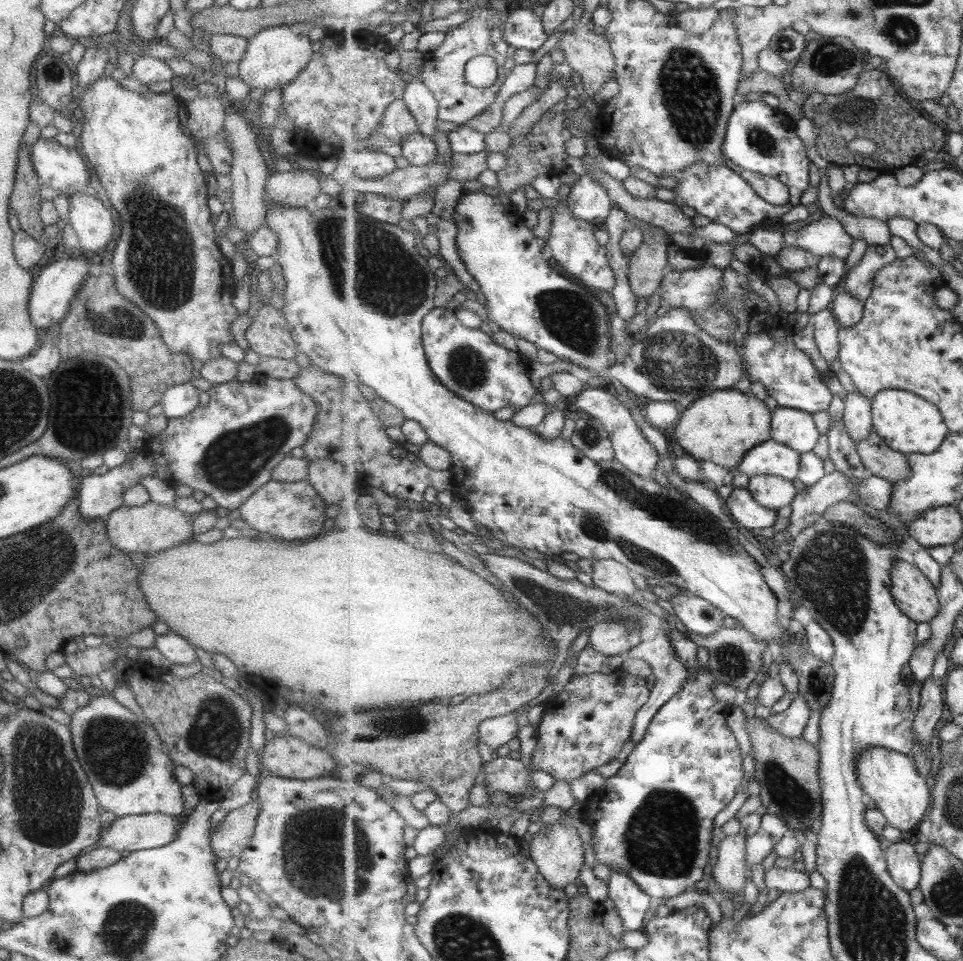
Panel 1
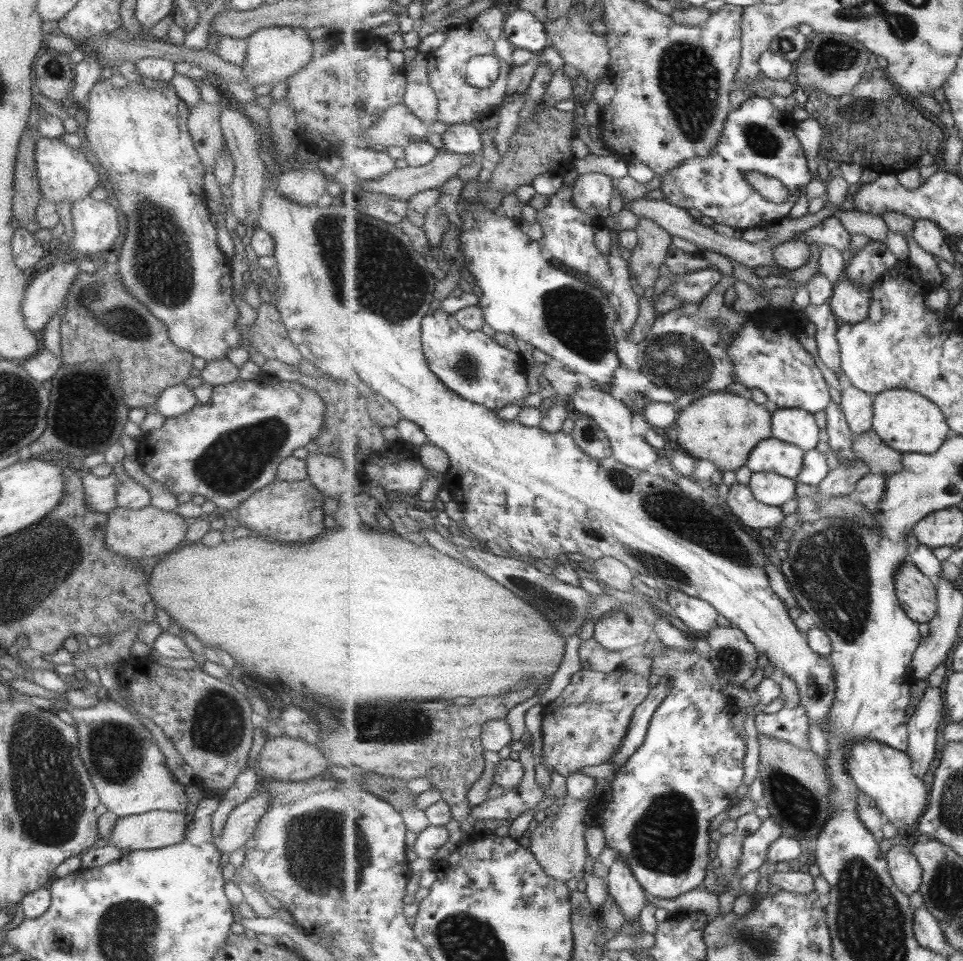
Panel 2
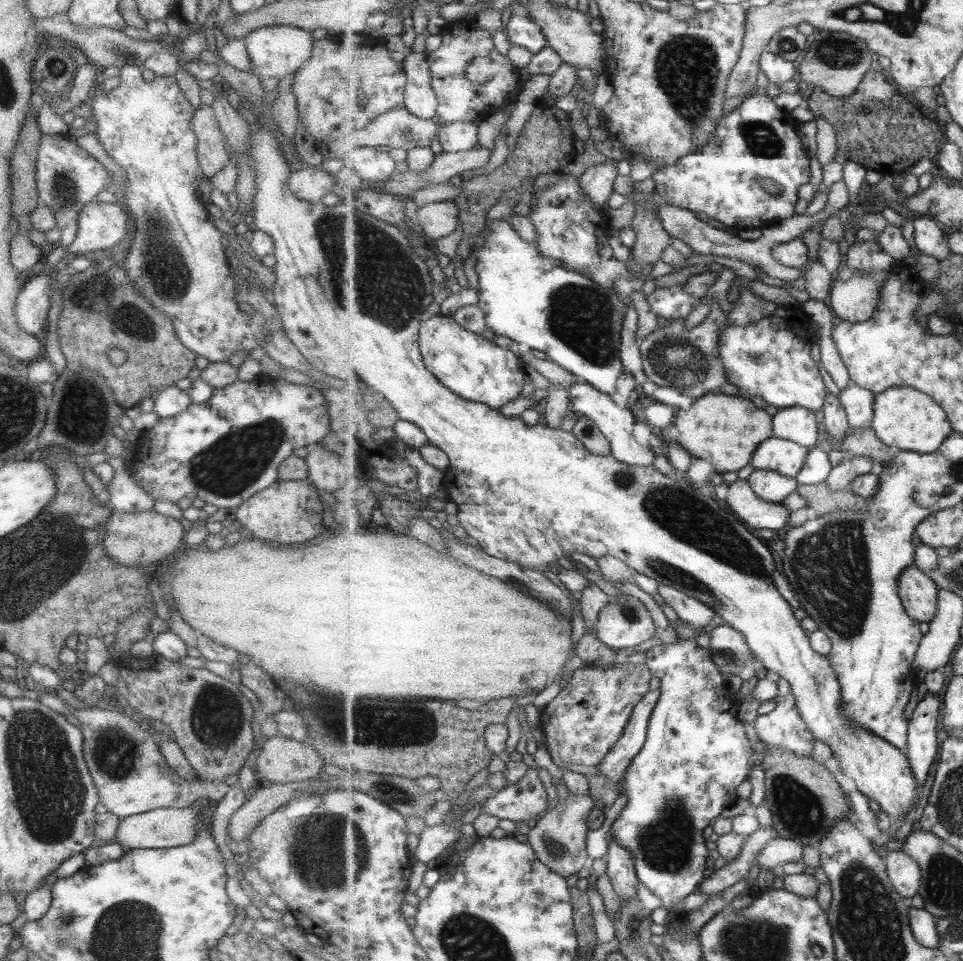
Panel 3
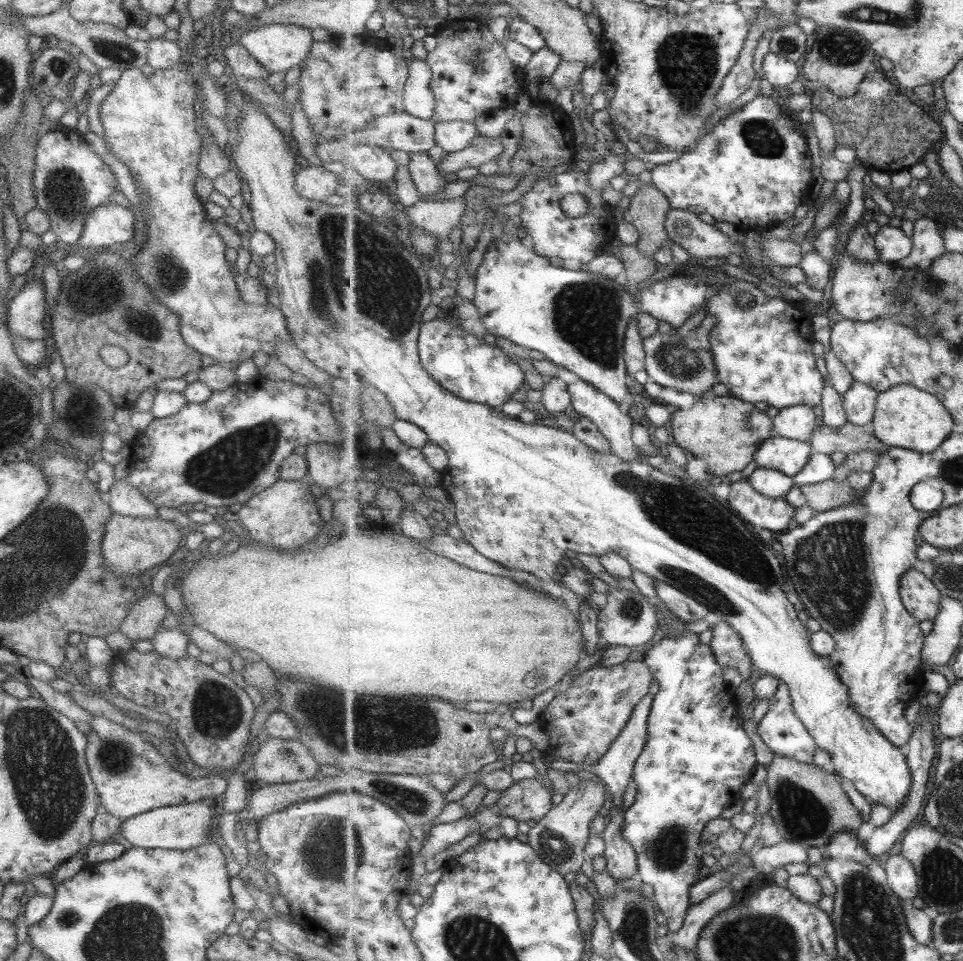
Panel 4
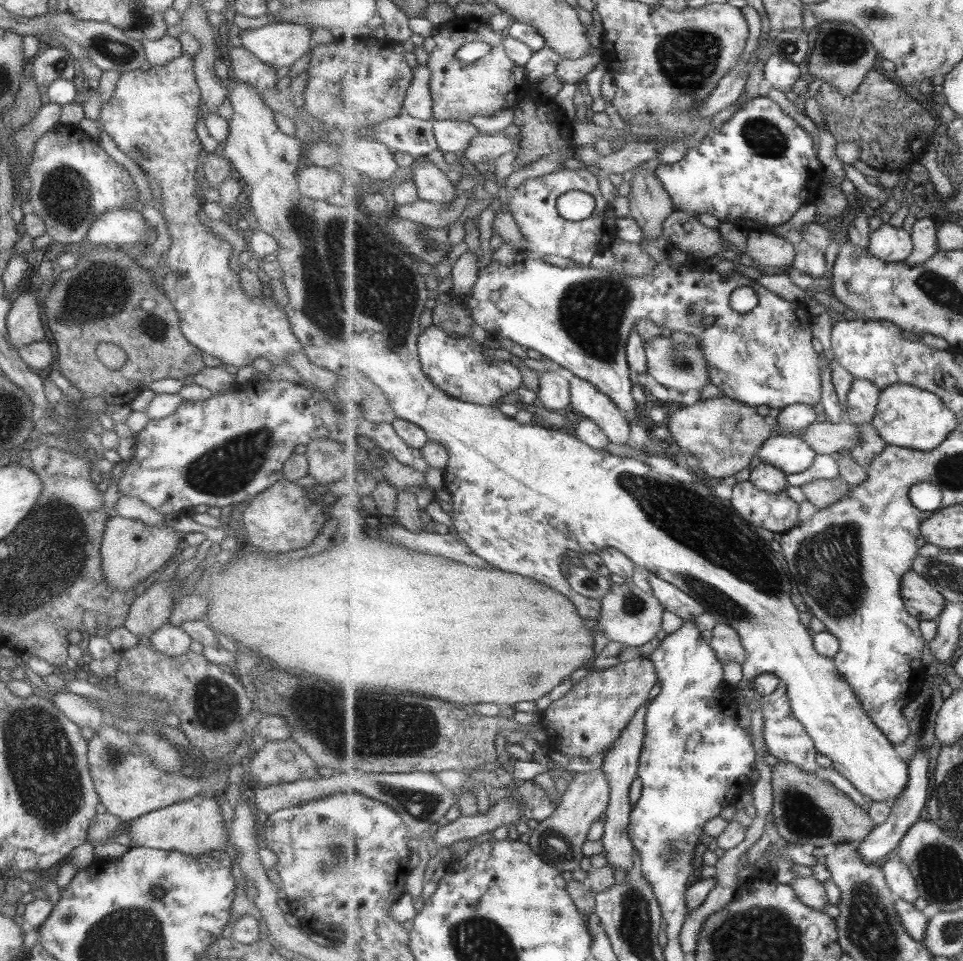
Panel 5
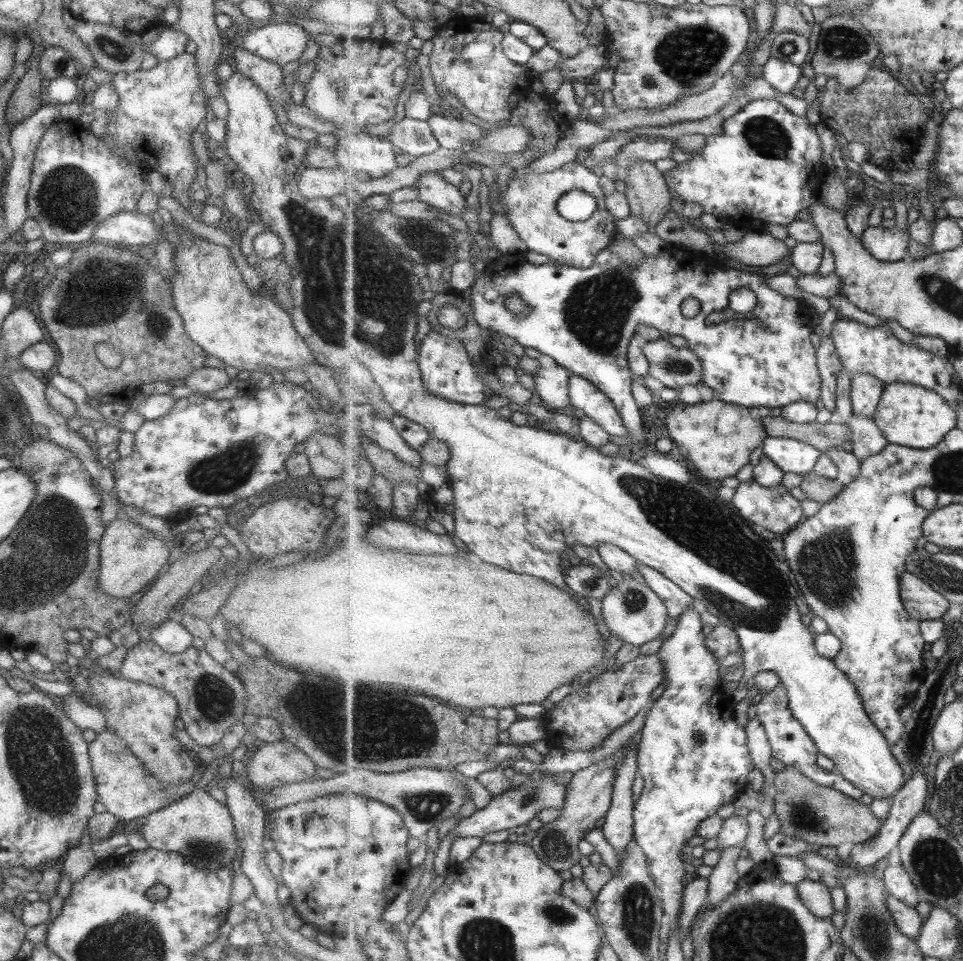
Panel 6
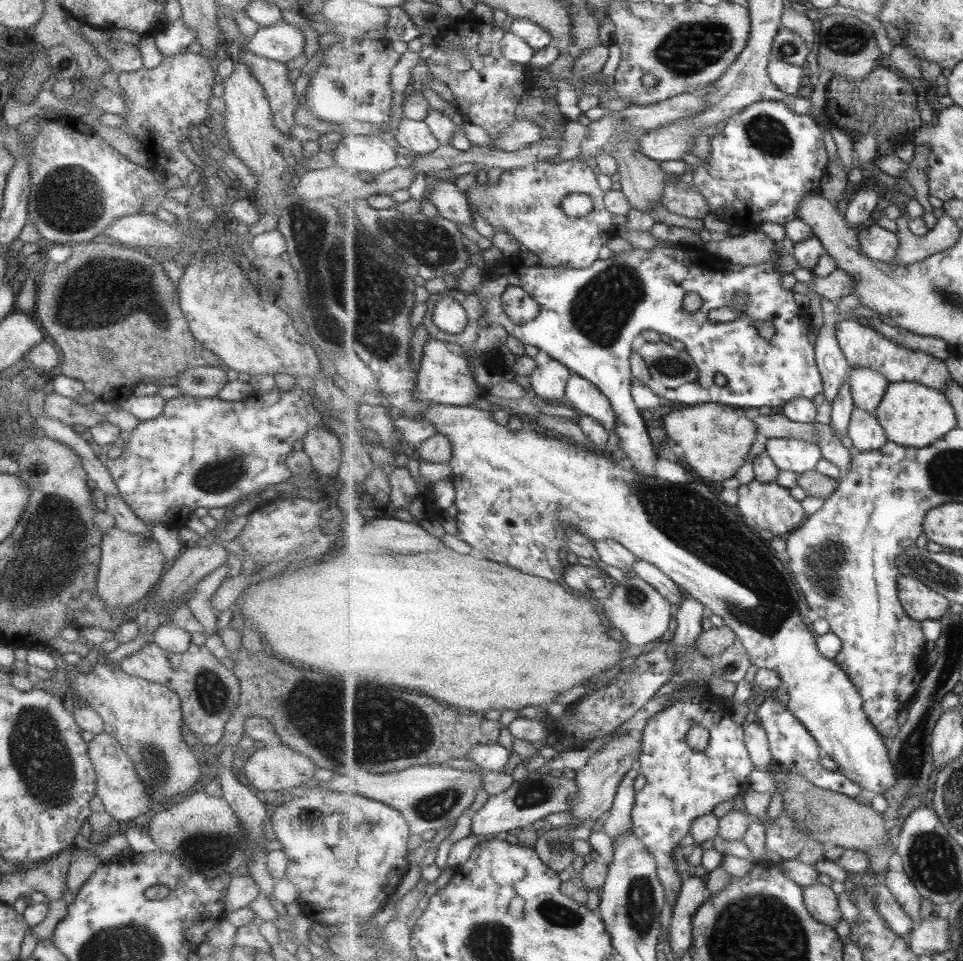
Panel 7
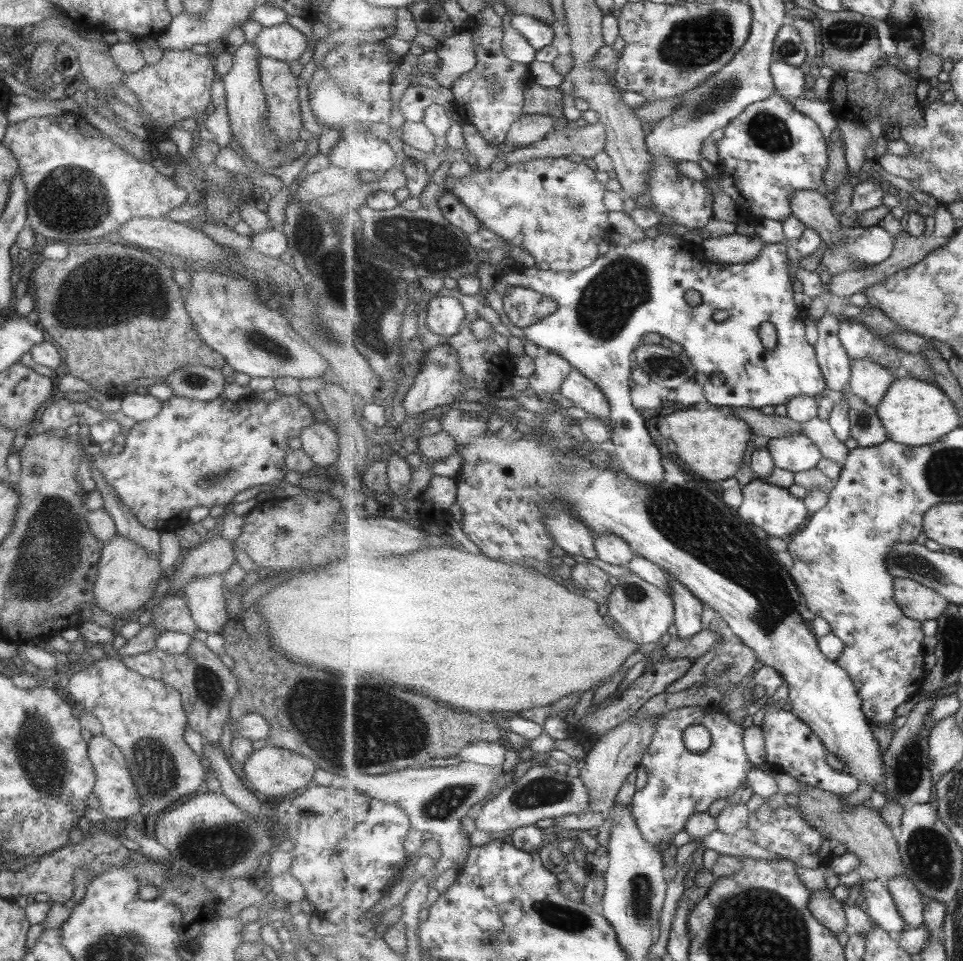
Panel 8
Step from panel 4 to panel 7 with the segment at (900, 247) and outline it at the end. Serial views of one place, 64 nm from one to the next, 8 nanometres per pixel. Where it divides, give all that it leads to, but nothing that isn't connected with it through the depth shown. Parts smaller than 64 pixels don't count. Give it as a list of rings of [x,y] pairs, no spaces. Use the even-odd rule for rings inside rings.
[[[877,230],[877,232],[858,231],[859,251],[873,260],[890,263],[896,256],[900,241],[897,232]]]

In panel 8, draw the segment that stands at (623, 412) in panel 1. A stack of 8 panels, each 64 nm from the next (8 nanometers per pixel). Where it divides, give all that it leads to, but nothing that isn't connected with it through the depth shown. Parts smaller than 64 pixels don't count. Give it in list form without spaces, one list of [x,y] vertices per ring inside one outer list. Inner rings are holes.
[[[577,369],[569,373],[560,392],[573,405],[585,409],[591,416],[599,417],[609,422],[611,408],[605,393],[587,375]]]

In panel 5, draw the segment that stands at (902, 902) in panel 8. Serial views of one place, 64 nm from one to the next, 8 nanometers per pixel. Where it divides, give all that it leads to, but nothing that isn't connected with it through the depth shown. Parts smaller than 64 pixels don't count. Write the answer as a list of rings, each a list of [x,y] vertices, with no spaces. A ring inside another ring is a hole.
[[[891,857],[881,870],[885,874],[889,888],[899,898],[913,903],[920,897],[917,880],[902,859]]]

